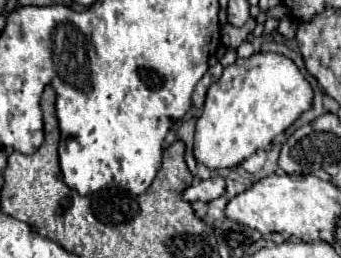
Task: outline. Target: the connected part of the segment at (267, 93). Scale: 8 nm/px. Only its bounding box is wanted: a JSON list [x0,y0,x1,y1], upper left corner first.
[193,52,313,170]

